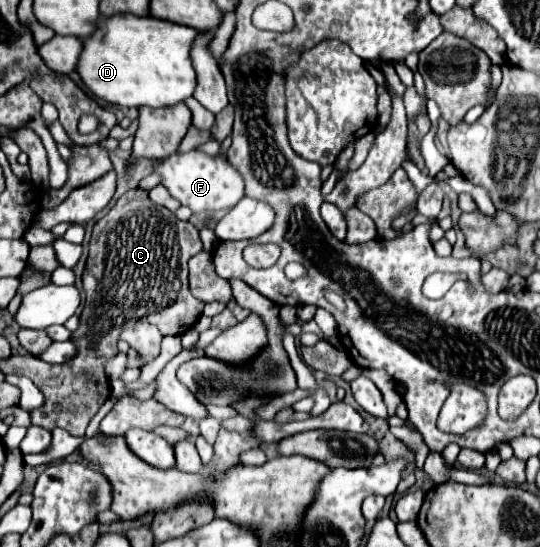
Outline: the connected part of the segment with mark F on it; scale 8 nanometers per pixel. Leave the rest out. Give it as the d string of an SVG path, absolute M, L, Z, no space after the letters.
M189 151L189 153L173 153L169 155L167 159L161 159L157 161L157 167L155 167L155 173L159 173L163 177L163 185L171 191L171 195L175 199L181 201L181 205L189 207L193 213L217 213L221 209L231 209L235 207L241 197L243 197L243 177L235 171L235 167L231 167L227 161L223 159L215 159L215 157L209 157L205 153L199 153L199 151Z

